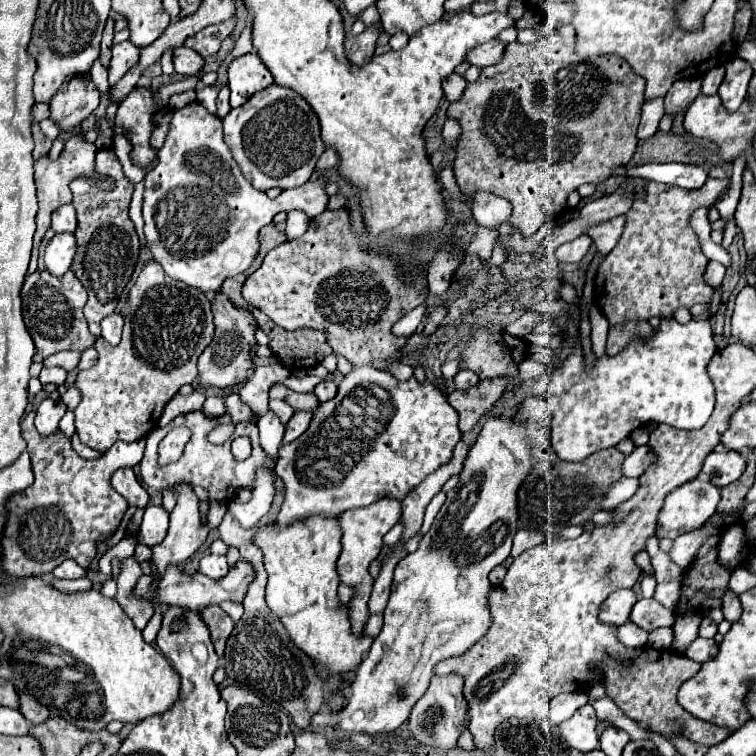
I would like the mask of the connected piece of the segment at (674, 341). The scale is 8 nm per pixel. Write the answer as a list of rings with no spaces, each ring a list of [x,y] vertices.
[[[660,318],[660,326],[650,338],[636,336],[616,356],[604,354],[602,358],[596,358],[592,368],[586,368],[582,342],[576,340],[568,358],[548,374],[546,402],[552,412],[550,442],[555,452],[558,452],[558,458],[566,462],[580,462],[598,450],[612,448],[618,442],[630,438],[636,428],[646,426],[648,422],[670,424],[682,430],[702,428],[710,418],[716,402],[714,386],[706,372],[714,352],[716,342],[709,319],[693,319],[688,324],[678,324],[674,318]]]

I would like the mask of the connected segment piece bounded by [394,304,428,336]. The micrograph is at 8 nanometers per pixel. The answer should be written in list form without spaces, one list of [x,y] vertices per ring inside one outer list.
[[[420,304],[414,312],[406,314],[406,316],[394,326],[394,334],[402,334],[402,336],[414,334],[414,330],[418,328],[418,324],[420,324],[422,318],[426,316],[426,312],[428,312],[428,304]]]

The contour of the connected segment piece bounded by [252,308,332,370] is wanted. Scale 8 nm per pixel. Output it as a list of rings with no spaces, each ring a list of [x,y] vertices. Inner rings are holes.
[[[252,308],[252,314],[256,316],[258,326],[270,336],[270,350],[274,352],[274,356],[292,370],[312,368],[332,352],[324,332],[320,330],[304,328],[288,332],[274,324],[262,310]]]

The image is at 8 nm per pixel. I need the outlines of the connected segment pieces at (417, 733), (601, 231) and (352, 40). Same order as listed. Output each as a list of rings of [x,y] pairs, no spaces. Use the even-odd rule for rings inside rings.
[[[444,674],[444,676],[432,676],[428,690],[414,706],[410,718],[408,718],[408,730],[412,736],[428,746],[436,748],[454,748],[462,730],[462,724],[466,720],[466,698],[462,694],[464,678],[460,674]]]
[[[616,216],[612,220],[608,220],[606,226],[590,226],[584,234],[590,234],[590,238],[596,246],[596,252],[606,256],[616,246],[616,242],[622,234],[622,228],[624,228],[624,216]]]
[[[366,28],[360,36],[348,36],[344,40],[348,62],[356,64],[356,66],[364,66],[364,62],[368,64],[372,60],[372,56],[374,56],[376,38],[378,38],[376,28]]]

